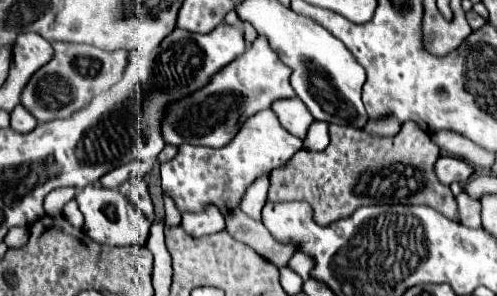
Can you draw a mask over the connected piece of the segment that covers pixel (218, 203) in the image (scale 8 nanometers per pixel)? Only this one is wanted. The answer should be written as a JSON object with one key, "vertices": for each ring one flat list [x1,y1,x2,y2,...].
{"vertices":[[265,109,241,123,235,139,221,149,181,145,179,153,161,165,161,189,175,201,181,213,199,213,209,205,215,205,223,217,229,217,239,209,241,199,253,181,269,175,273,169,285,167,301,147,303,139,285,131,277,117]]}

